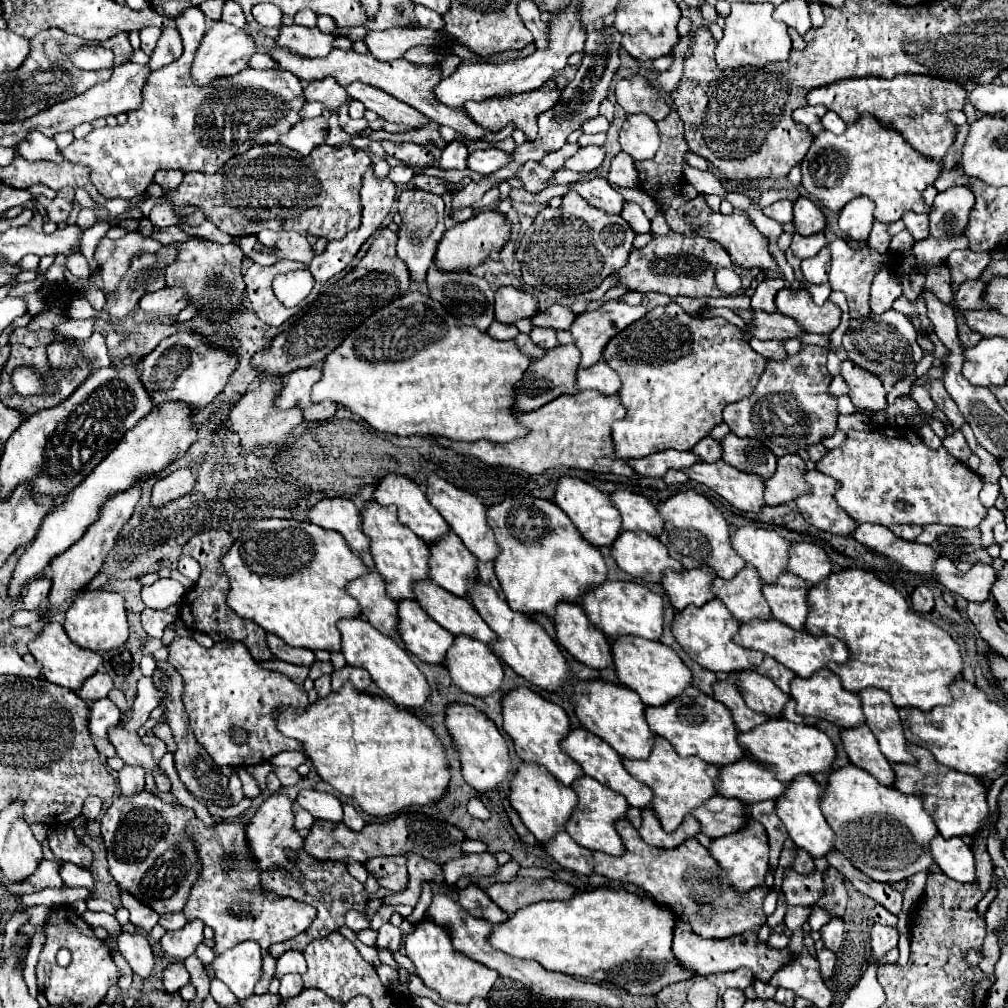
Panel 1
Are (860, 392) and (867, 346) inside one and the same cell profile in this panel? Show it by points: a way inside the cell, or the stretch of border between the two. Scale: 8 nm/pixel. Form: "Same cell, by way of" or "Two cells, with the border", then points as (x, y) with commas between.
Two cells, with the border (849, 360), (858, 365), (858, 368), (866, 369), (866, 372), (871, 372), (874, 376), (880, 377), (888, 392)

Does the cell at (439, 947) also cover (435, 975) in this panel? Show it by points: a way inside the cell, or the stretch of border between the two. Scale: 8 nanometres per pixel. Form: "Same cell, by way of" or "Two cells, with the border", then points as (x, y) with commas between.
Same cell, by way of (439, 960)

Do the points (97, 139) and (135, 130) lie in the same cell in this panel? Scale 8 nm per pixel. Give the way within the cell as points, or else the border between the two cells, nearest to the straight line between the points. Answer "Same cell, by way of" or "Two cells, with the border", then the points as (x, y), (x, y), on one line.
Same cell, by way of (116, 133)

